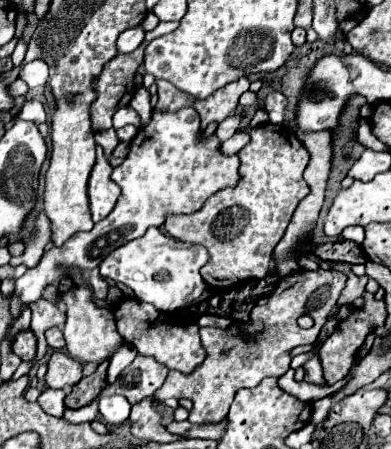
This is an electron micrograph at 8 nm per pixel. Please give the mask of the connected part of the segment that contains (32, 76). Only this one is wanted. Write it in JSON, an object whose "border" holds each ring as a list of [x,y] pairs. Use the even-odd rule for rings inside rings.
{"border":[[[35,59],[27,65],[23,65],[19,77],[29,85],[29,87],[41,87],[47,83],[47,63],[41,59]]]}

